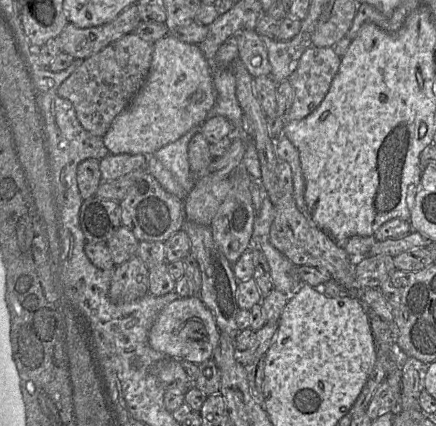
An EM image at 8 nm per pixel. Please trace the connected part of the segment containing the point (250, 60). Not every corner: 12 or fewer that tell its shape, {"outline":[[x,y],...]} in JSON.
{"outline":[[255,30],[236,35],[238,59],[253,78],[270,76],[267,49]]}

